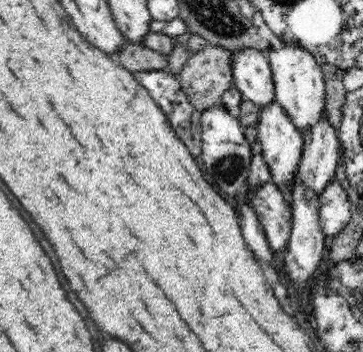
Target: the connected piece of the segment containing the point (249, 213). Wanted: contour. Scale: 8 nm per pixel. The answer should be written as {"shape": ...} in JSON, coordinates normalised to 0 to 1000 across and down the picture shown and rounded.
{"shape":[[[658,571],[653,585],[667,585],[656,594],[656,608],[664,608],[658,639],[669,670],[675,670],[680,699],[708,733],[727,739],[727,744],[749,759],[755,713],[744,702],[722,636],[708,614],[702,614],[697,597],[689,597],[691,588],[680,588],[680,582],[669,582]]]}

